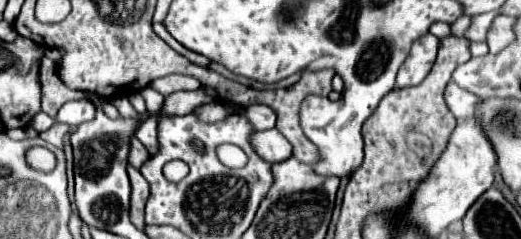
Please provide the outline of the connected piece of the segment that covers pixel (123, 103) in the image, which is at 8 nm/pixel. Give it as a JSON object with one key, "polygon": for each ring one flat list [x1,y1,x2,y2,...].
{"polygon":[[115,96,112,102,114,105,117,104,117,108,122,117,133,117,139,121,144,121,150,116,148,112,146,112,145,115,140,115,134,111,134,107,132,107,127,96]]}

